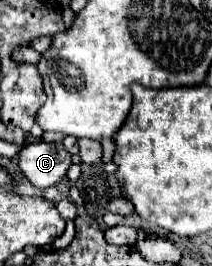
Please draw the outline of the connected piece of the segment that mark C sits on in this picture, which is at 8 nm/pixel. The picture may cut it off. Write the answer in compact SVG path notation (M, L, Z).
M31 143L19 151L19 169L41 189L59 185L71 167L71 153L57 143Z

